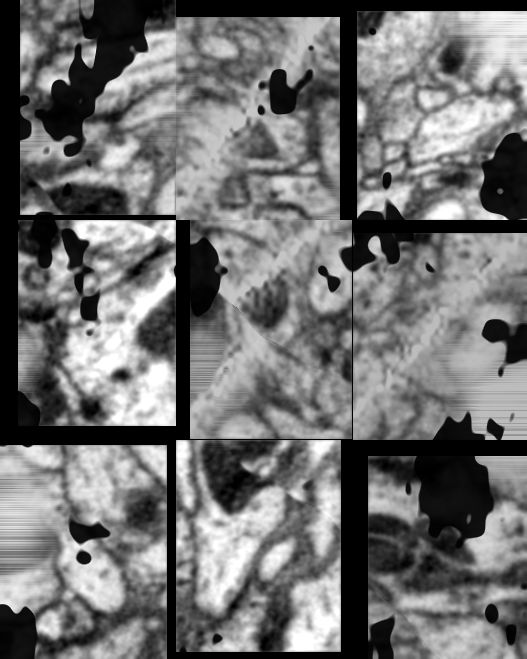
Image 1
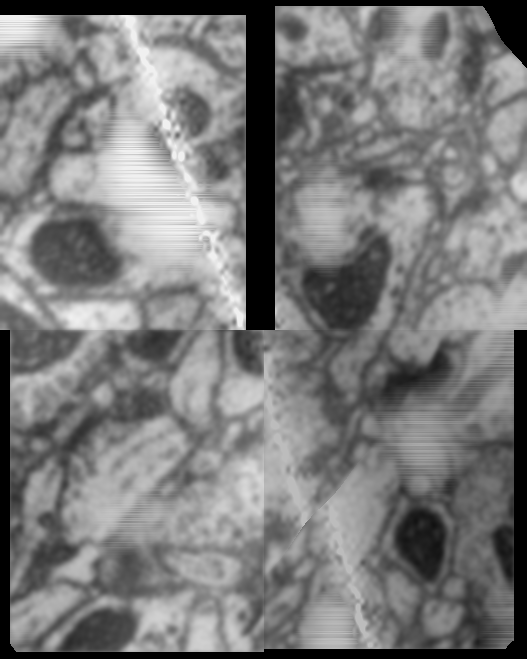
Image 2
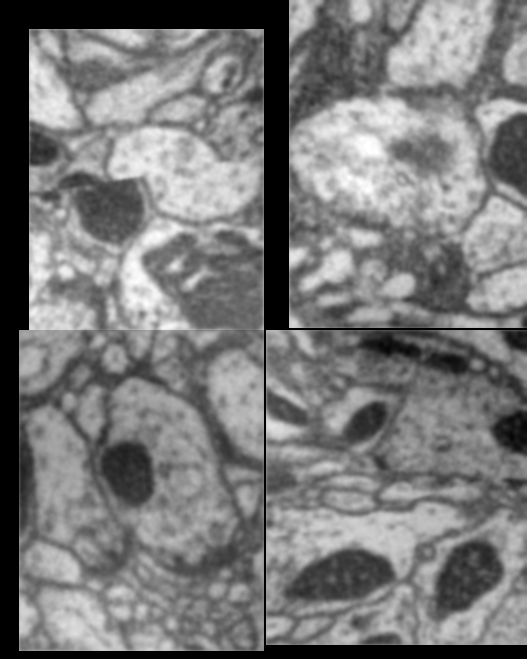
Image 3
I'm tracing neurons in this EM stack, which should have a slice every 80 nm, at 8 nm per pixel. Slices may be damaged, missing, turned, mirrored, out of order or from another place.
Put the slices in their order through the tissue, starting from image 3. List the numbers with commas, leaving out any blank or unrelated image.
3, 2, 1

